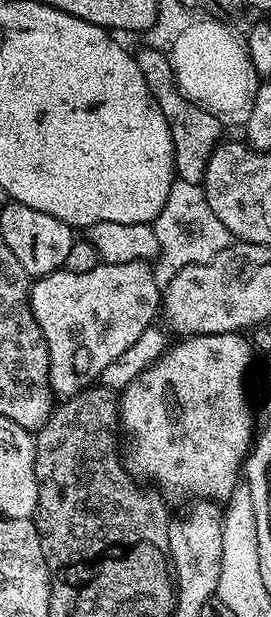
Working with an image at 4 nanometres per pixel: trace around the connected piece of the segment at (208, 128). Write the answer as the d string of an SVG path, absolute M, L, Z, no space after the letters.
M142 48L142 51L137 51L136 57L138 59L138 67L140 68L140 76L144 76L144 84L154 98L154 103L160 108L160 112L164 112L164 120L168 120L168 128L172 132L175 175L184 182L201 183L202 176L206 172L206 161L208 161L214 149L223 141L223 123L219 122L216 115L209 114L206 110L202 110L198 105L191 102L190 99L178 89L178 80L174 77L172 64L168 64L168 60L159 50Z

